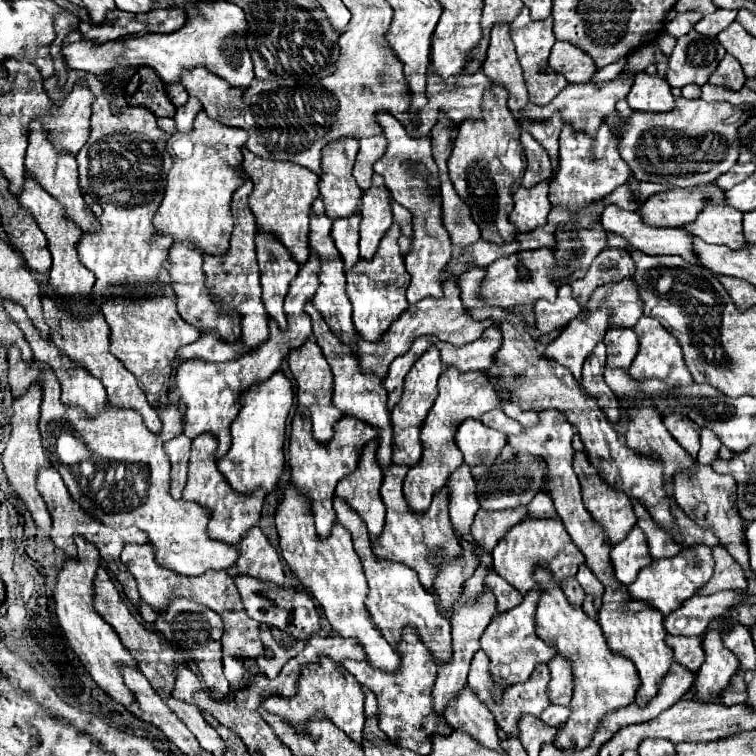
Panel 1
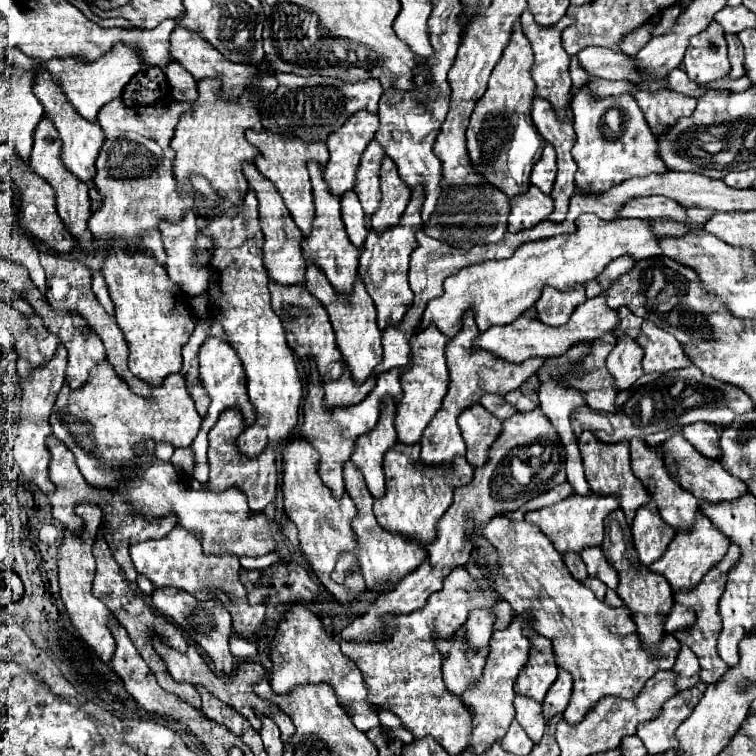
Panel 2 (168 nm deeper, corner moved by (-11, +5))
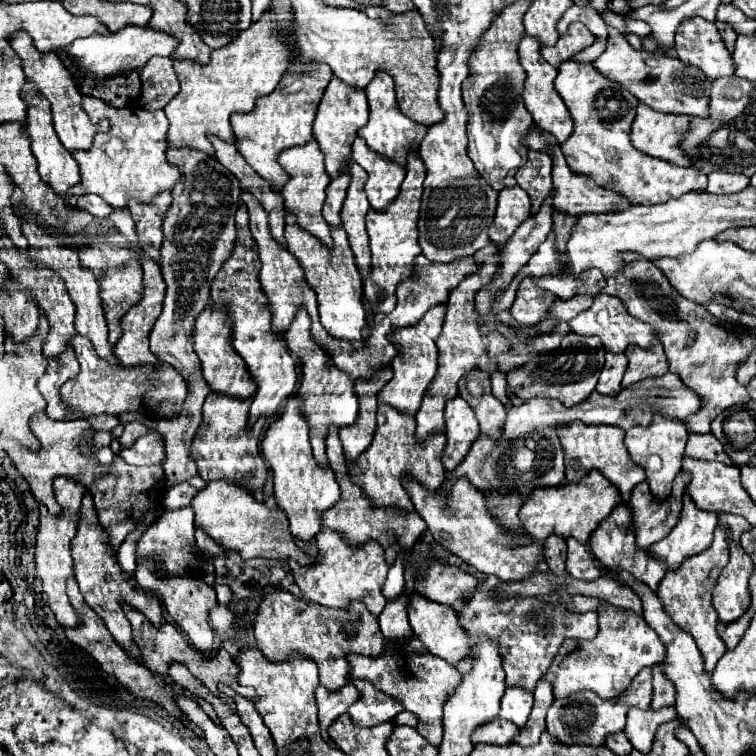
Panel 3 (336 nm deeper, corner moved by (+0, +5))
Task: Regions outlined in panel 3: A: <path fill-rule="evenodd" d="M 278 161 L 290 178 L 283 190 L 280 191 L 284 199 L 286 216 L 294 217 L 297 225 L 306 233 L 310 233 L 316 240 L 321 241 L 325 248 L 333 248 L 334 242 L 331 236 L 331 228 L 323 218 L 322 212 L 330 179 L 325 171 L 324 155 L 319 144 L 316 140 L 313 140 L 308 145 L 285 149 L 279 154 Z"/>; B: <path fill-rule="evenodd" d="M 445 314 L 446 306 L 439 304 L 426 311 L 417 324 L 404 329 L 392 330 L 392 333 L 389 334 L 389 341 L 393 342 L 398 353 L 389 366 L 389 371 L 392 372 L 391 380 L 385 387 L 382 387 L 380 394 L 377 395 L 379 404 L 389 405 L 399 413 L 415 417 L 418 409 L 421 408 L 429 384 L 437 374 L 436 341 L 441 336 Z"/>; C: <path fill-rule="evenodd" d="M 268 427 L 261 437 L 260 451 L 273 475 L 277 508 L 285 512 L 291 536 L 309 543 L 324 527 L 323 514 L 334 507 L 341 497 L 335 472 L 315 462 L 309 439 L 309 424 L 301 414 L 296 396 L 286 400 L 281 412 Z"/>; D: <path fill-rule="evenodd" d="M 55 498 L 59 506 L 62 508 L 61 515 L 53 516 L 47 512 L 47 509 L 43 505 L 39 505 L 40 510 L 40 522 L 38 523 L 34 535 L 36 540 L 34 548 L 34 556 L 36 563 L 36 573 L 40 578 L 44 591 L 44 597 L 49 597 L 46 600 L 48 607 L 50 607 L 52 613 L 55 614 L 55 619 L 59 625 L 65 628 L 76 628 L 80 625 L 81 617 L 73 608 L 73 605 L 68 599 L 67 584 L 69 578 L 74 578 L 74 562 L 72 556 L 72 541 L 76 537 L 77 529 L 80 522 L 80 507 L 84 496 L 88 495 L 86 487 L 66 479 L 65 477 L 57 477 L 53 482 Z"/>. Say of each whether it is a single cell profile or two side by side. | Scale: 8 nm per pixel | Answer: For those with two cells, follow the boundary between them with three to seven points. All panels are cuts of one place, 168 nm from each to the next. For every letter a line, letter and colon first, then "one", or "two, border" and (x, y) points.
A: one
B: one
C: one
D: one

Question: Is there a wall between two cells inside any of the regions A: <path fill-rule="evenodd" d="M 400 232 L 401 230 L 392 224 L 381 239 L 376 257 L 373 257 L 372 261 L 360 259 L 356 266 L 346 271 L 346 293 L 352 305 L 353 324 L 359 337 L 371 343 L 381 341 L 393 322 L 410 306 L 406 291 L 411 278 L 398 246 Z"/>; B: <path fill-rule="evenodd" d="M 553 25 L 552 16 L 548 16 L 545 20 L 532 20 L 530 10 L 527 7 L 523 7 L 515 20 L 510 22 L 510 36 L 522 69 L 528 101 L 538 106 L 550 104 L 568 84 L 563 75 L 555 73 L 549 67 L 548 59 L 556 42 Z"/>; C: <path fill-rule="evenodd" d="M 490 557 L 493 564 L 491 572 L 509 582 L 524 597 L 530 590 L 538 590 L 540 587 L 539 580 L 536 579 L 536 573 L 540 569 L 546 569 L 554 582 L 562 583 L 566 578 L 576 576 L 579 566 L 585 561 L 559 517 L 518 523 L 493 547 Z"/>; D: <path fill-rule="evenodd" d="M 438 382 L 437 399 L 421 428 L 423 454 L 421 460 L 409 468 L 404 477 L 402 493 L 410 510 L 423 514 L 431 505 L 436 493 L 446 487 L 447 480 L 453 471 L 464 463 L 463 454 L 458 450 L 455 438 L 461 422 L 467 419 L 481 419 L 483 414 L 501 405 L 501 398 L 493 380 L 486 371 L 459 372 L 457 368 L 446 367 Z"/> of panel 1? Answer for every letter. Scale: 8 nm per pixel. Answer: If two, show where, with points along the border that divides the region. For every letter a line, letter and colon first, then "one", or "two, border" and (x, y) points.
A: one
B: one
C: one
D: one

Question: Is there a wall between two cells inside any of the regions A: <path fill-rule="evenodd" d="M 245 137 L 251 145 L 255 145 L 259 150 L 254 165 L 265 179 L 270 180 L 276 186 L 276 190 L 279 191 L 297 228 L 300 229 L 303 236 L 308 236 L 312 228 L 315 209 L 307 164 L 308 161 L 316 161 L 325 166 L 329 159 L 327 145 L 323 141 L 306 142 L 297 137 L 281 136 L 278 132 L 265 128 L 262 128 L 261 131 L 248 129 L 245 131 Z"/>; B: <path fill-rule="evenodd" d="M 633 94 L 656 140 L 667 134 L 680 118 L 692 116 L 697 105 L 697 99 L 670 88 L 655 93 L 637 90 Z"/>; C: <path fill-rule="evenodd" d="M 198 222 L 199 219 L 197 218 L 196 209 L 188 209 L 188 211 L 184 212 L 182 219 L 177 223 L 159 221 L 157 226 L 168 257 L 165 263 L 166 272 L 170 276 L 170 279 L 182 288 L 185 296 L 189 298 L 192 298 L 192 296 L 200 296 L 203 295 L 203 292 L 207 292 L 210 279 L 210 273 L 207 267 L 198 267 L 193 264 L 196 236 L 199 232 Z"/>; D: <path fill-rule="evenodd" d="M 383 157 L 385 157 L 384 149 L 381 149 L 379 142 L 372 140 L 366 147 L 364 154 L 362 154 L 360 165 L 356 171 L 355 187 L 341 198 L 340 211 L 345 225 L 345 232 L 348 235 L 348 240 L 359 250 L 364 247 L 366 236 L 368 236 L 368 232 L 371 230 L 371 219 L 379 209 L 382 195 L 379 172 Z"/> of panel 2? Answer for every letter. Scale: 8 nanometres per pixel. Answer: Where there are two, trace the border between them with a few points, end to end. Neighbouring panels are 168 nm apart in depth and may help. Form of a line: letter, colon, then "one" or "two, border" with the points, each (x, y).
A: one
B: one
C: one
D: two, border (353, 189), (361, 204), (365, 217), (364, 225), (368, 230)

